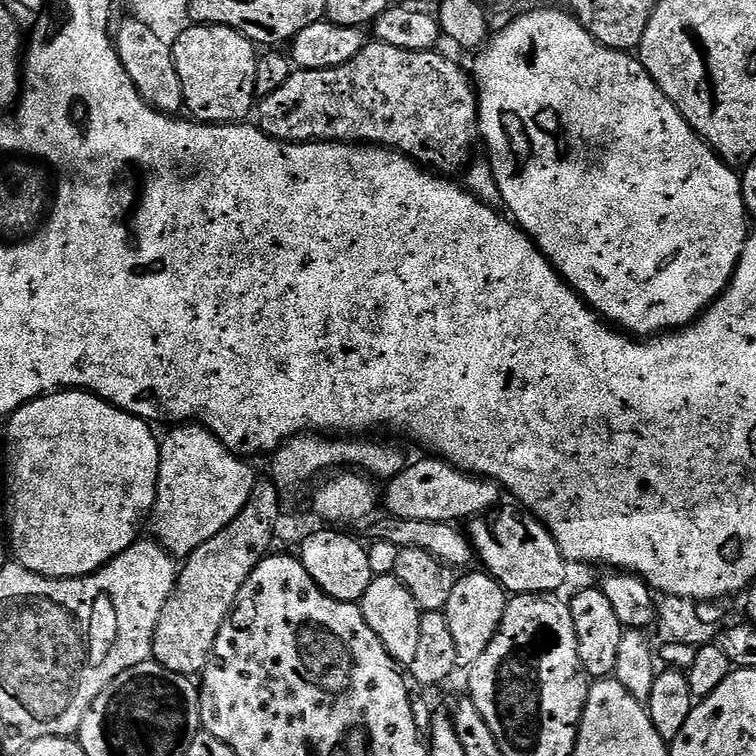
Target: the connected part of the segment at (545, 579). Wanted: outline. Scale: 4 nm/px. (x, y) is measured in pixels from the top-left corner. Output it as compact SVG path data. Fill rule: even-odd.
M493 511L473 516L466 524L466 535L472 542L483 571L495 578L509 594L556 594L568 580L569 561L558 550L548 529L531 514Z

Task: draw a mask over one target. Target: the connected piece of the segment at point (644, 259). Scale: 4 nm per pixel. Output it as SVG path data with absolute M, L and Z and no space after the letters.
M556 6L533 7L531 9L532 12L522 13L517 20L510 21L497 36L495 33L495 35L475 53L475 56L477 55L476 61L473 62L472 68L470 67L470 75L478 93L478 103L480 106L479 135L482 137L482 144L488 147L489 154L487 153L487 155L490 157L492 172L498 182L498 190L500 191L500 199L503 207L506 206L509 208L507 211L511 214L515 223L535 240L537 248L543 252L544 257L550 261L553 268L564 277L568 287L580 293L584 303L587 304L589 308L595 310L605 321L611 322L617 329L623 330L625 333L631 334L636 338L651 338L665 332L687 328L688 325L693 324L695 320L700 319L705 311L716 303L718 297L727 290L728 283L732 280L732 276L736 272L740 255L744 252L744 248L748 244L748 237L750 235L748 224L750 224L750 217L747 212L746 202L743 201L741 173L737 171L733 165L729 164L727 160L722 159L722 157L685 122L684 115L672 105L670 98L666 98L666 94L662 94L660 87L652 81L650 74L635 55L629 54L628 52L619 52L616 48L607 48L604 44L598 43L598 41L580 25L579 20L576 19L571 11L563 10L564 12L559 12L559 10L560 8Z

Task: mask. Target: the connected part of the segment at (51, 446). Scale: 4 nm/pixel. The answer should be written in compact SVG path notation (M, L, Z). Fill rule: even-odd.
M61 390L30 401L7 417L6 424L7 539L15 563L39 576L91 576L136 543L140 523L147 521L156 507L160 440L152 433L153 425L149 421L131 416L91 392Z

